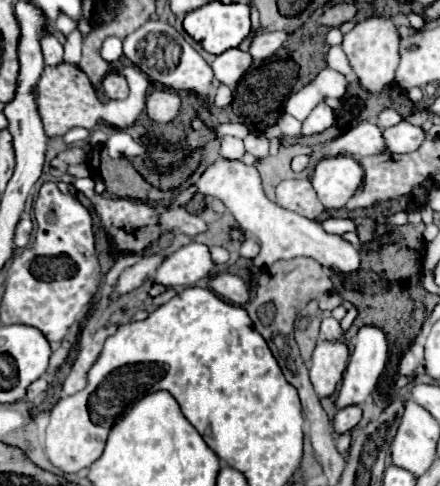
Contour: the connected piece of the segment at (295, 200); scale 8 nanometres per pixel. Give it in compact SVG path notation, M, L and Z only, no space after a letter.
M308 178L284 180L276 186L276 194L278 194L278 206L294 210L310 220L316 220L324 212L324 206L316 198L316 192Z

